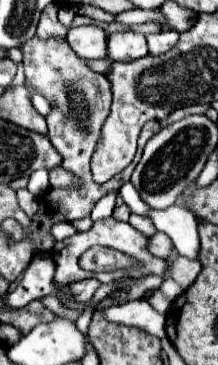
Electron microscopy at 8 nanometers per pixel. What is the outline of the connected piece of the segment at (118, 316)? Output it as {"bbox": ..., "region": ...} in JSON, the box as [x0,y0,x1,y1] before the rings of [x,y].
{"bbox":[105,299,165,339],"region":[[[145,299],[127,301],[121,305],[111,305],[105,311],[105,317],[109,321],[117,321],[123,325],[137,327],[149,335],[155,335],[157,339],[165,339],[165,315],[157,313]]]}

